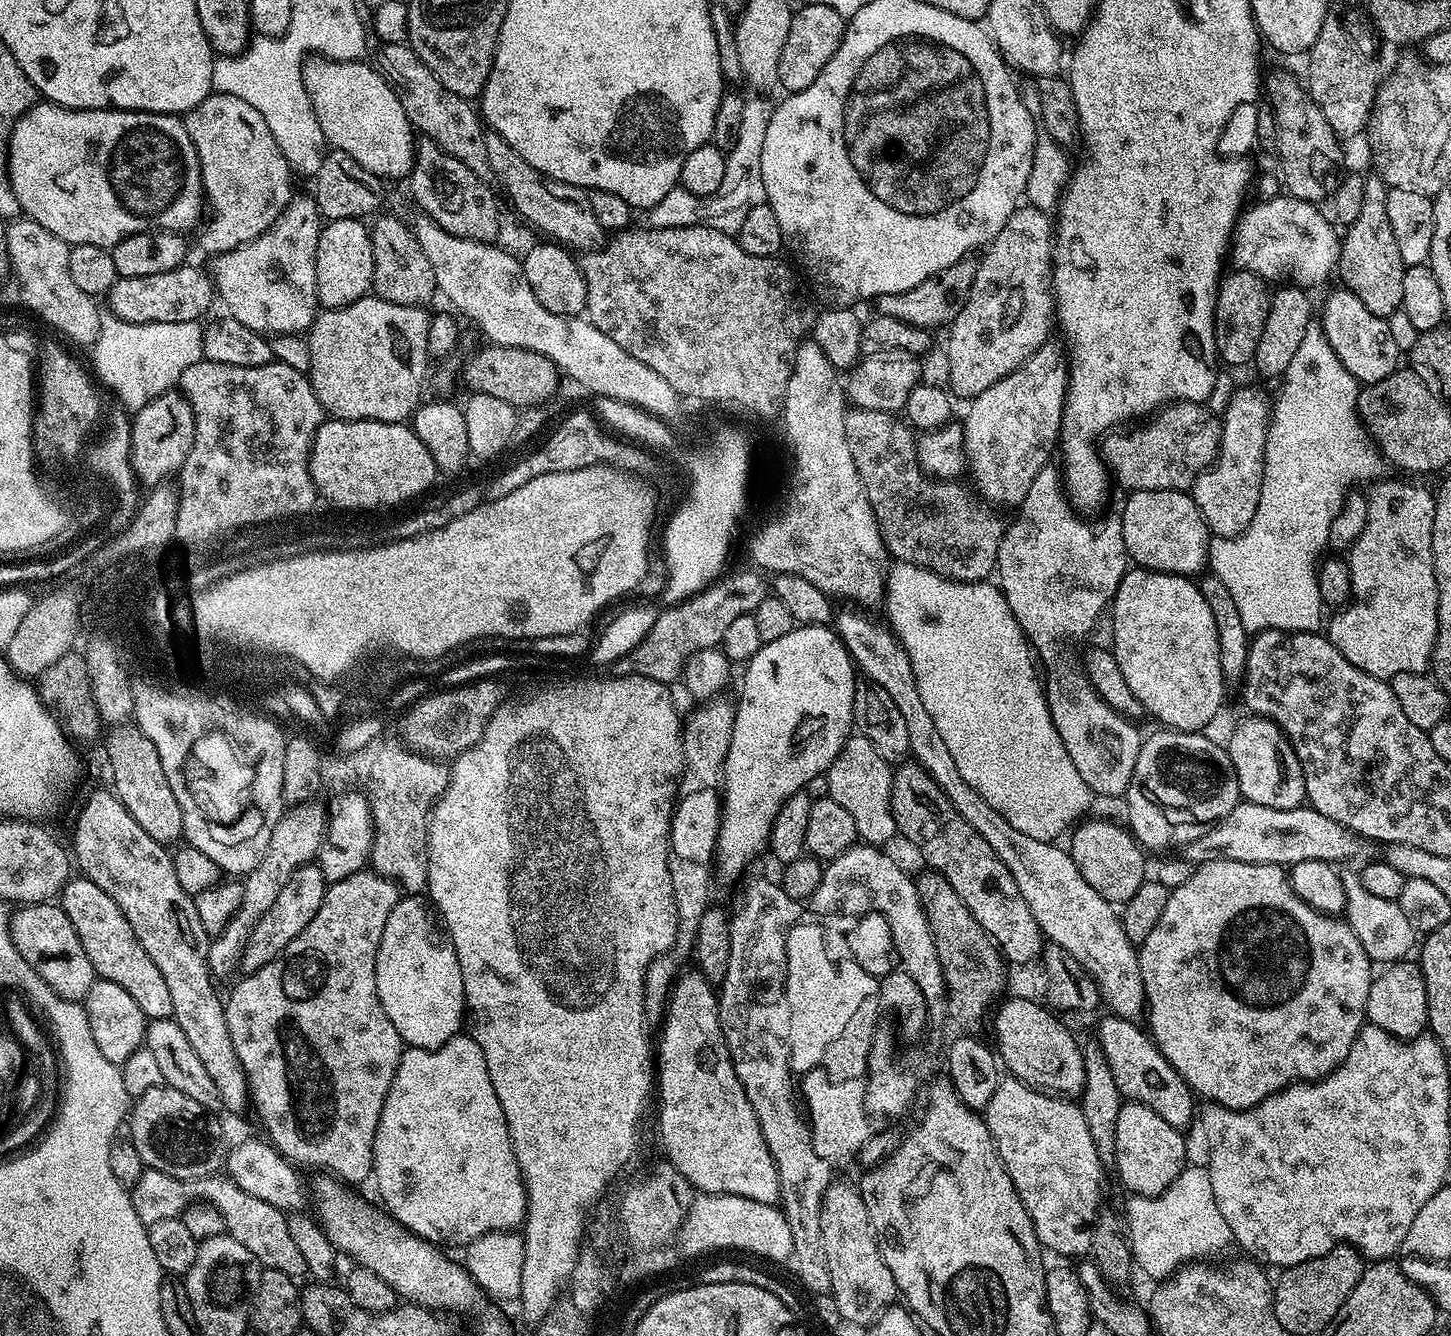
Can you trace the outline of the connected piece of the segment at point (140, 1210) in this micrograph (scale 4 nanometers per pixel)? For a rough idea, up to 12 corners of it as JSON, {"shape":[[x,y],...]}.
{"shape":[[148,1166],[130,1195],[147,1226],[203,1198],[264,1268],[305,1271],[285,1213],[223,1175]]}

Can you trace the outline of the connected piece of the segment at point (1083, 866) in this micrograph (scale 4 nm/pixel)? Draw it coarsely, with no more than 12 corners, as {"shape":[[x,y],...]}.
{"shape":[[1123,823],[1075,825],[1082,878],[1114,906],[1146,879],[1145,849]]}

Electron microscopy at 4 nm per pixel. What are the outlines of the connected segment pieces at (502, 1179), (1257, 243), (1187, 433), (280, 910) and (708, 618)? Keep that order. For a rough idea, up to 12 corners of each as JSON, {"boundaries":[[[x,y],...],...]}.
{"boundaries":[[[471,1035],[405,1047],[379,1203],[437,1246],[516,1230],[528,1191]],[[1279,194],[1237,220],[1231,265],[1324,283],[1341,237],[1313,201]],[[1200,402],[1113,430],[1102,455],[1124,490],[1188,492],[1220,454]],[[319,863],[304,864],[250,934],[240,968],[269,964],[322,906]],[[729,571],[665,607],[627,655],[675,685],[695,652],[769,596],[759,571]]]}

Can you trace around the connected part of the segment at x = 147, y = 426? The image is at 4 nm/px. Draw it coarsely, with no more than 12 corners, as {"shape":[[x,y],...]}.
{"shape":[[162,393],[131,423],[143,487],[173,477],[196,433],[183,393]]}

